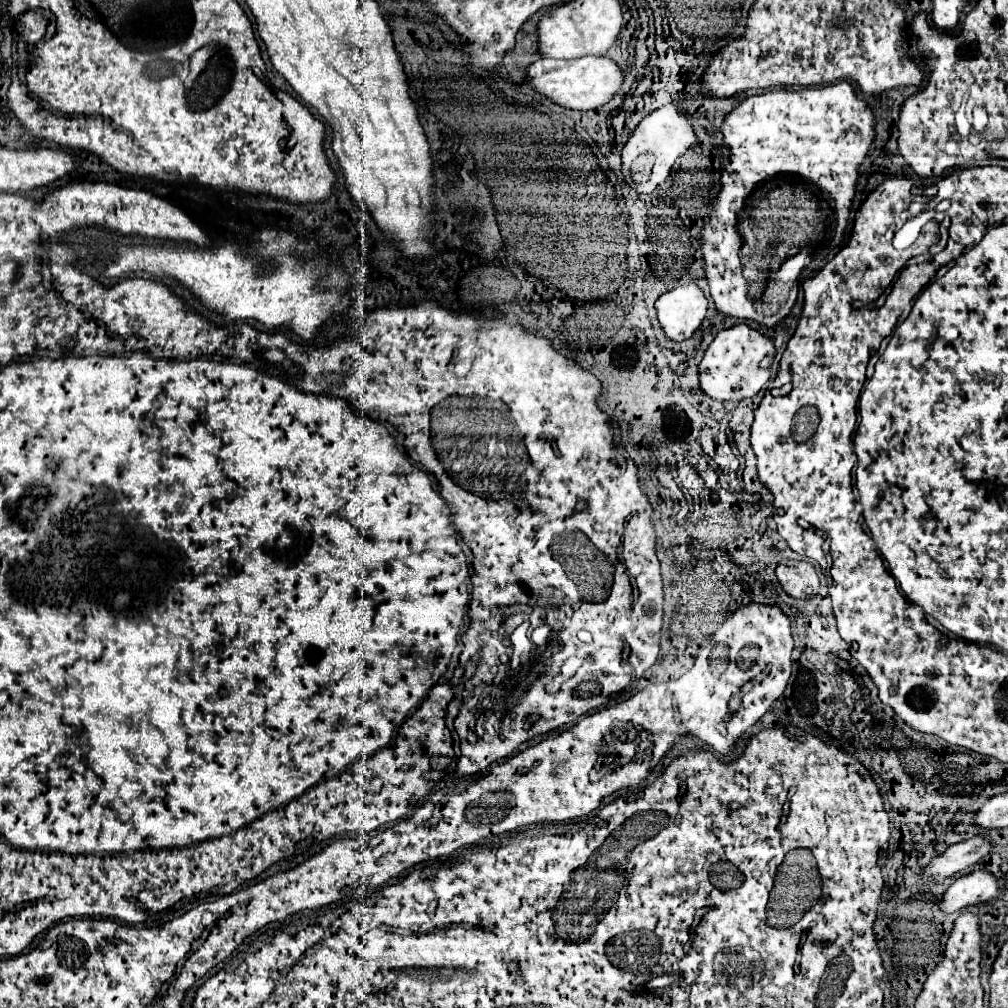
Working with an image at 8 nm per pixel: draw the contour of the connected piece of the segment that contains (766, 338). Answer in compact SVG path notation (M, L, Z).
M737 324L727 330L721 330L705 350L705 356L699 364L701 390L715 400L751 398L769 382L773 360L775 360L773 336L761 334L759 330L747 324Z

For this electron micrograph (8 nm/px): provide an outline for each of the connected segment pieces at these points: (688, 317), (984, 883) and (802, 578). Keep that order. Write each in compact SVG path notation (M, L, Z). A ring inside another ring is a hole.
M683 284L665 292L657 302L657 318L665 334L681 342L701 326L707 316L707 298L697 284Z
M975 870L957 878L943 894L941 908L945 912L957 912L965 906L979 902L991 902L999 894L999 878L987 870Z
M781 560L775 574L783 590L793 598L813 598L819 592L819 576L811 562Z

